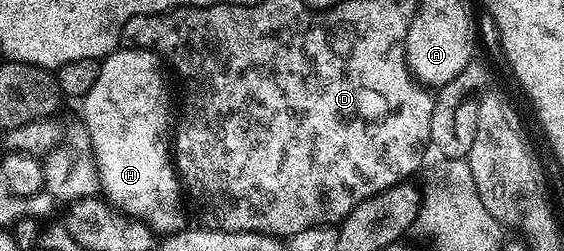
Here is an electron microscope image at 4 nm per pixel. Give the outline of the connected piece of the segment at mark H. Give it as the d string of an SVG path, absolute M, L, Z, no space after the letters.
M141 46L119 47L101 61L100 78L96 78L96 86L92 86L92 90L81 97L80 119L90 135L100 192L106 203L121 215L145 224L155 233L173 234L183 231L187 224L186 216L182 213L184 188L172 155L170 88L166 85L165 71L164 61L157 52Z

